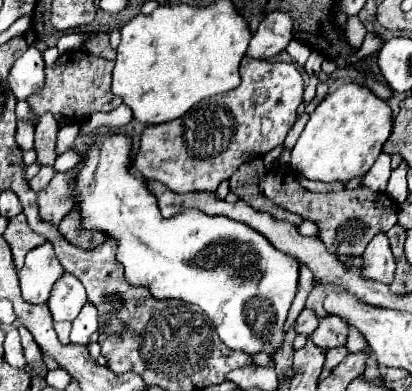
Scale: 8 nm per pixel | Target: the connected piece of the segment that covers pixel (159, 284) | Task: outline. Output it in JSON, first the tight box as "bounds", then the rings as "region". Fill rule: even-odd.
{"bounds":[76,134,300,356],"region":[[[114,134],[98,138],[88,156],[84,156],[84,168],[76,178],[76,204],[80,206],[82,226],[88,230],[102,230],[118,242],[116,258],[124,266],[124,274],[130,284],[148,286],[152,296],[160,300],[178,298],[198,304],[212,320],[220,340],[232,350],[242,350],[246,354],[264,352],[268,356],[276,356],[284,346],[284,322],[298,292],[300,262],[276,250],[260,232],[254,232],[250,226],[226,216],[206,216],[198,208],[188,208],[186,212],[180,212],[172,218],[160,216],[158,202],[146,188],[144,180],[128,172],[128,154],[130,138]],[[246,252],[254,252],[254,262],[246,262],[236,268],[232,264],[232,256],[228,254],[240,256]]]}

